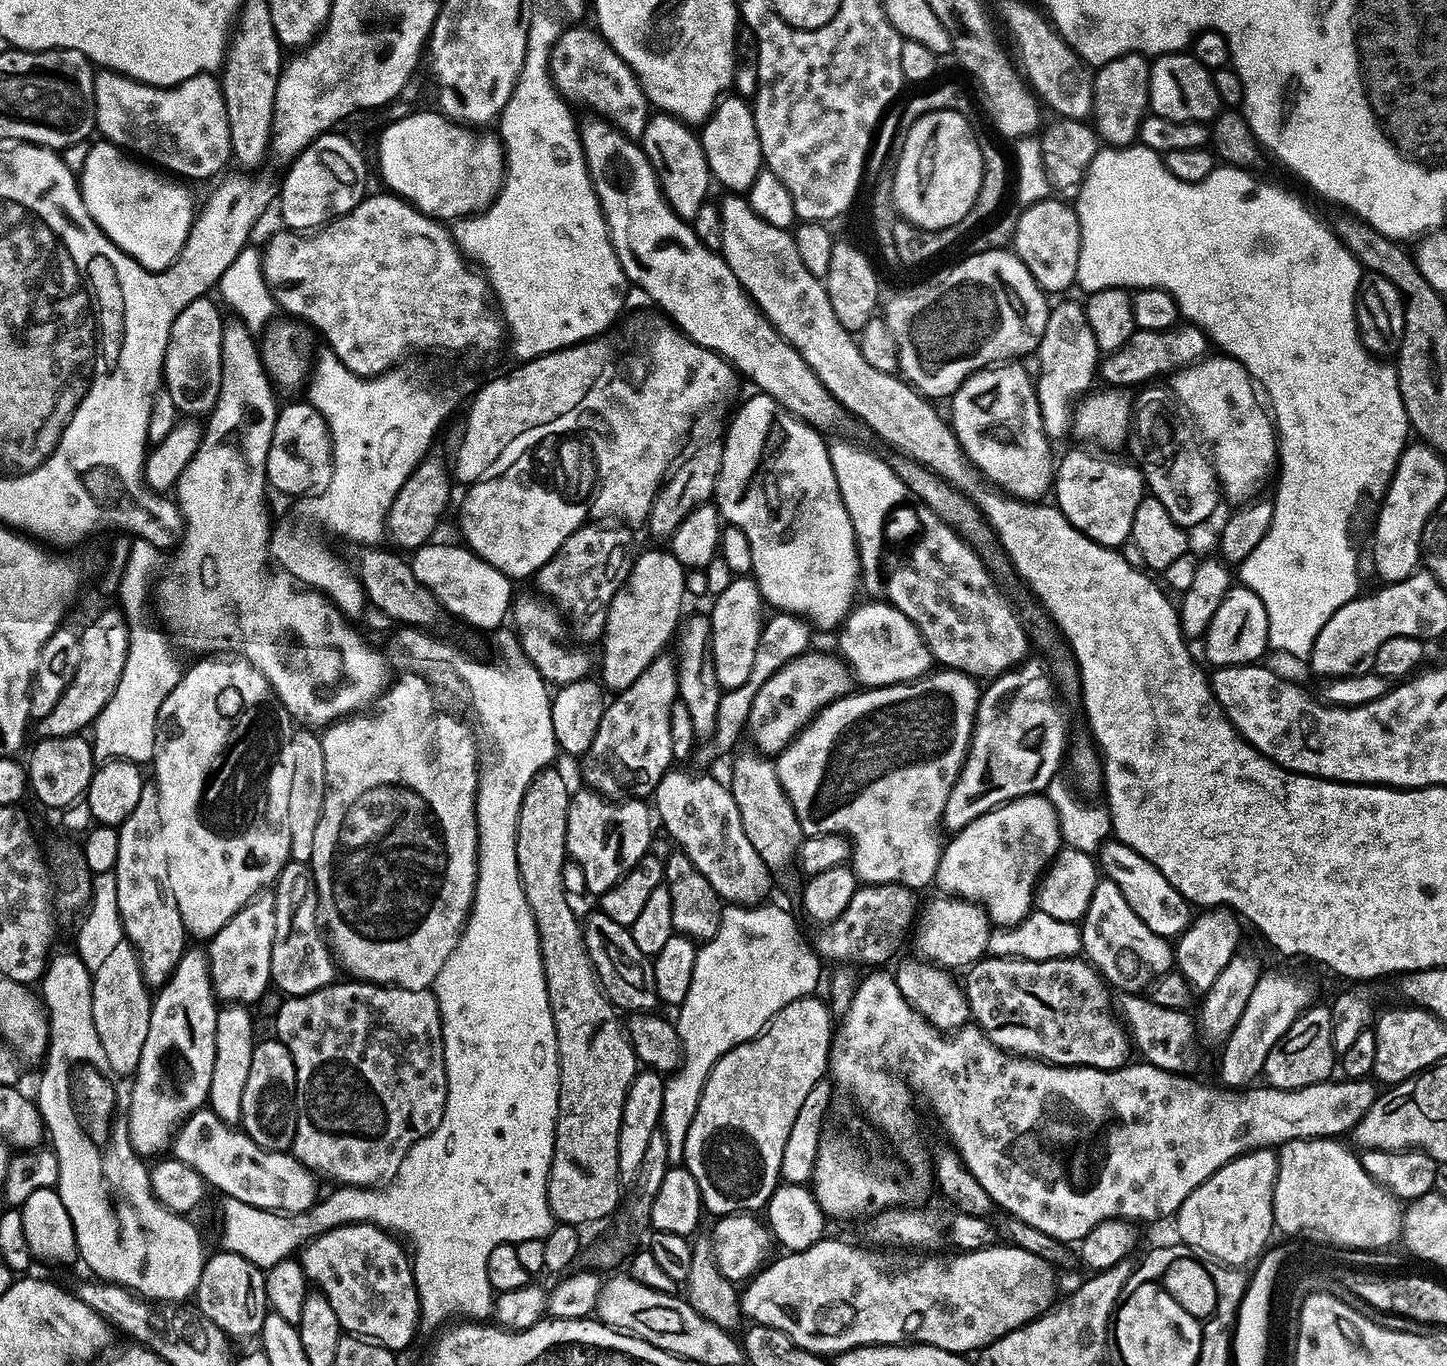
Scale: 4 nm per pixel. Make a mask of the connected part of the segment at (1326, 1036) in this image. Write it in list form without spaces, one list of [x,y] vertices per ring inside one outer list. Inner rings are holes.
[[[1313,1006],[1297,1018],[1294,1026],[1290,1026],[1284,1041],[1274,1046],[1270,1058],[1266,1058],[1262,1076],[1269,1088],[1297,1092],[1315,1084],[1329,1083],[1335,1077],[1332,1076],[1335,1072],[1338,1072],[1338,1057],[1332,1037],[1332,1009]]]

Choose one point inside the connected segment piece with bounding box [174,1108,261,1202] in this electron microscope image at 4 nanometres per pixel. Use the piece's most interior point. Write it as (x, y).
(222, 1156)

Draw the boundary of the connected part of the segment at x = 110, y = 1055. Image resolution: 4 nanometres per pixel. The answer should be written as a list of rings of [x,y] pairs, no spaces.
[[[125,942],[119,944],[110,954],[110,958],[92,978],[94,990],[94,1026],[98,1030],[98,1038],[102,1038],[102,1050],[106,1050],[108,1068],[120,1076],[135,1077],[138,1066],[142,1062],[142,1050],[146,1050],[146,1038],[150,1034],[150,1018],[152,1017],[153,993],[148,993],[149,981],[144,975],[144,965],[140,962],[140,954],[135,944]]]

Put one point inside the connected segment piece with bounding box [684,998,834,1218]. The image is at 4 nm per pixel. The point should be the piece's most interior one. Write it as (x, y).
(735, 1148)

